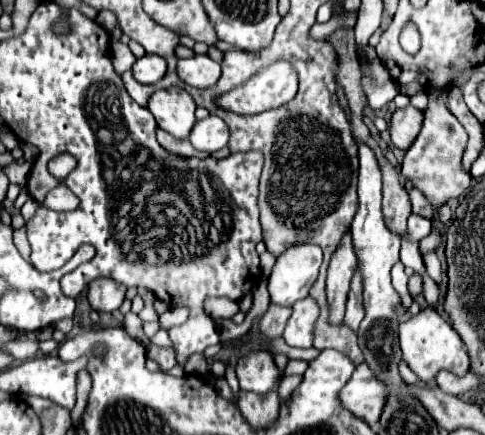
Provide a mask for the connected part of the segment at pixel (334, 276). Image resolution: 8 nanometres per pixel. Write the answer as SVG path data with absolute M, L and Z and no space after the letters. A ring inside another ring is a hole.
M345 234L343 244L333 254L327 270L327 306L329 306L329 322L333 326L343 322L345 302L355 268L357 266L355 266L355 252L351 250L351 234Z

